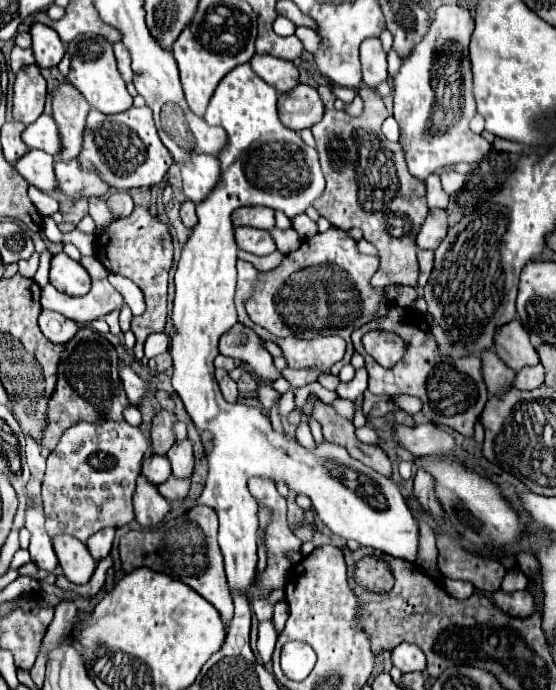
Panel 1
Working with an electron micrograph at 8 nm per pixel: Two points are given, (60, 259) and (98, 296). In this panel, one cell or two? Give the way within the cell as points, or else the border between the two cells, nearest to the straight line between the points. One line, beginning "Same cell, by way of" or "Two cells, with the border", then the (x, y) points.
Two cells, with the border (50, 284), (55, 289), (67, 293), (67, 295), (80, 297), (90, 291), (92, 280)

